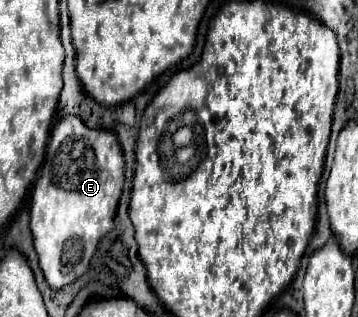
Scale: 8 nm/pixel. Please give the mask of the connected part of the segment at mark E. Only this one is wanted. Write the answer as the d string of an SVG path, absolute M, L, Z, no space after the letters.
M65 116L51 132L45 160L39 168L37 180L31 190L31 232L35 240L35 250L39 254L39 266L51 284L51 288L63 288L89 268L91 256L97 250L99 240L113 230L113 216L125 182L125 160L123 150L109 130L89 128L77 116Z

